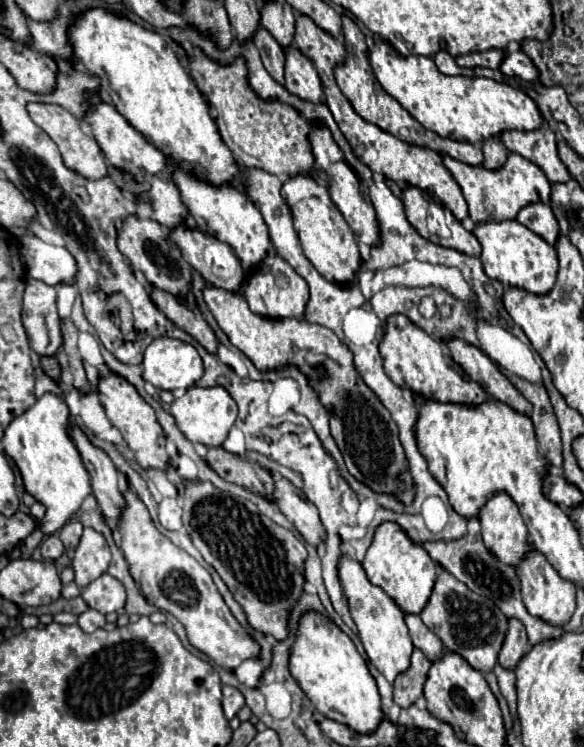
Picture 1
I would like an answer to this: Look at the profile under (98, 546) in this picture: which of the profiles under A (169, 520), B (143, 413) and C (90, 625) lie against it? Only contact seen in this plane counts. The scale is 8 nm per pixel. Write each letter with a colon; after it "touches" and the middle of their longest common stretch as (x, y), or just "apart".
A: apart
B: apart
C: apart

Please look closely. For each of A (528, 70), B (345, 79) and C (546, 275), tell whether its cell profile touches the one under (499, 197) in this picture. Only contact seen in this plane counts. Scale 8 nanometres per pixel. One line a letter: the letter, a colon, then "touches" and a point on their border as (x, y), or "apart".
A: apart
B: touches (461, 161)
C: touches (494, 221)

